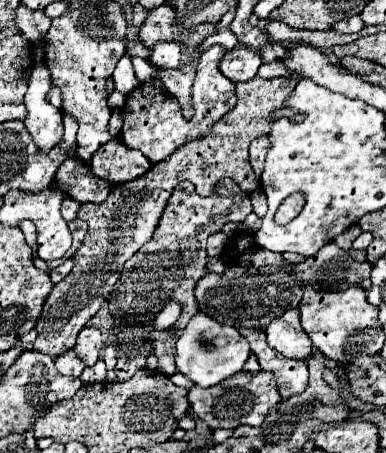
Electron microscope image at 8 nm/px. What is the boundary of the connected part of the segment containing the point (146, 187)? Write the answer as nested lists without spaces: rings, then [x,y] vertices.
[[[253,77],[247,83],[239,83],[237,105],[213,125],[207,137],[195,139],[179,147],[179,151],[175,151],[165,161],[153,165],[139,179],[115,185],[111,189],[111,195],[103,203],[81,205],[77,217],[87,221],[89,229],[83,239],[83,245],[77,249],[73,257],[73,271],[53,287],[51,295],[45,301],[43,313],[35,327],[35,351],[43,351],[51,357],[57,357],[75,345],[77,333],[87,325],[87,321],[101,309],[103,301],[111,295],[125,261],[131,259],[147,241],[153,239],[165,203],[169,203],[171,191],[181,181],[191,181],[201,196],[208,196],[215,189],[215,185],[227,177],[233,179],[245,193],[259,189],[259,179],[249,163],[249,143],[255,137],[267,135],[271,131],[273,123],[276,122],[273,113],[283,107],[287,95],[291,95],[296,84],[297,82],[291,81],[289,77]]]

